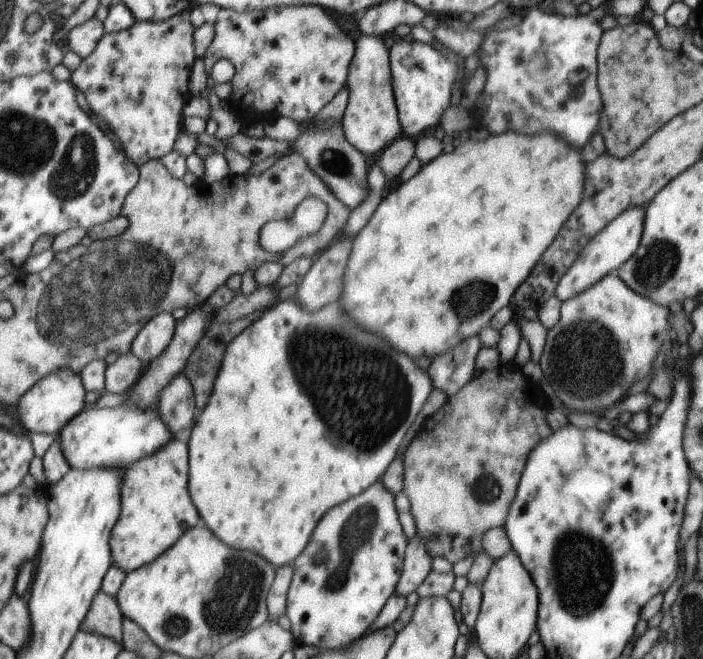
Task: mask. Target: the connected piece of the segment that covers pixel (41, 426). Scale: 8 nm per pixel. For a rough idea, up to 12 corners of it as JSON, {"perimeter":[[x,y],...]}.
{"perimeter":[[60,367],[13,409],[28,432],[63,430],[84,410],[85,385]]}

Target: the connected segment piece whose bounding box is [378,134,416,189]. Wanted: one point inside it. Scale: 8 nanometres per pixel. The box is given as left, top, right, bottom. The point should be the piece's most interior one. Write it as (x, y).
(395, 156)

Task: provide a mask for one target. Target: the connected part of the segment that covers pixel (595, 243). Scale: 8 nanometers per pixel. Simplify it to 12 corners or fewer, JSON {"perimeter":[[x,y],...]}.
{"perimeter":[[645,206],[629,207],[595,234],[558,281],[562,302],[636,252]]}

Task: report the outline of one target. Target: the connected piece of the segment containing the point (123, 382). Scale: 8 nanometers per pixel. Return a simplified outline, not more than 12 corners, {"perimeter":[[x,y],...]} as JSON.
{"perimeter":[[130,352],[105,368],[105,391],[125,394],[145,366]]}

